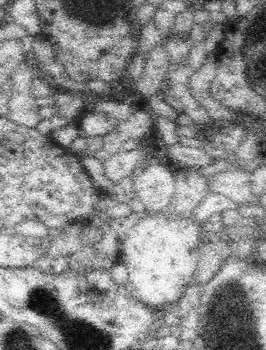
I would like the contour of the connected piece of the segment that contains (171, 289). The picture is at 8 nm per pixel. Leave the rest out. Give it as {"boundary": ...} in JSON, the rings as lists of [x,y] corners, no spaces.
{"boundary":[[[146,212],[132,213],[128,218],[113,219],[110,227],[120,241],[118,258],[128,266],[132,294],[146,306],[166,304],[168,307],[184,294],[198,268],[202,252],[196,250],[200,224],[188,218],[168,220],[164,216],[147,216]]]}

